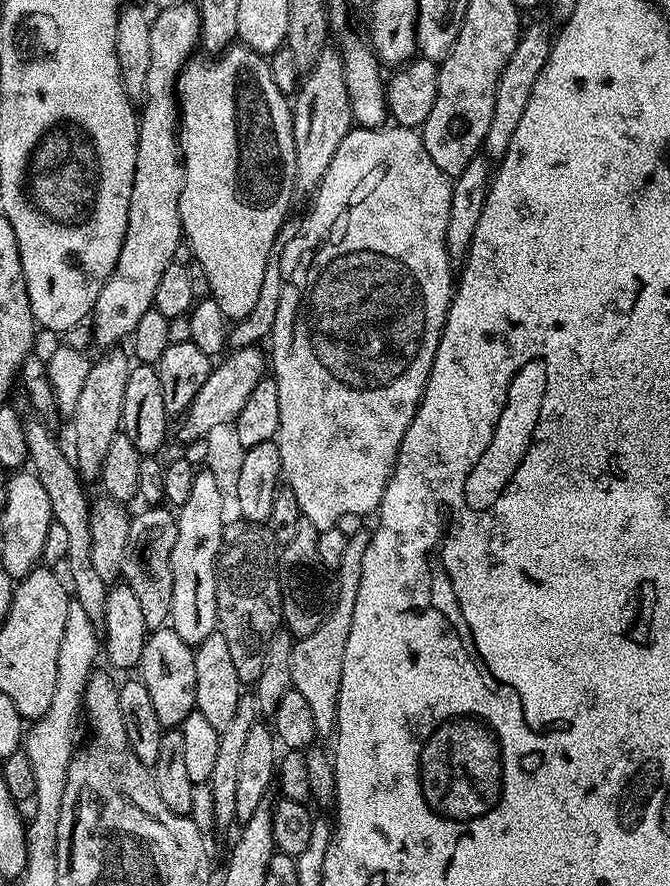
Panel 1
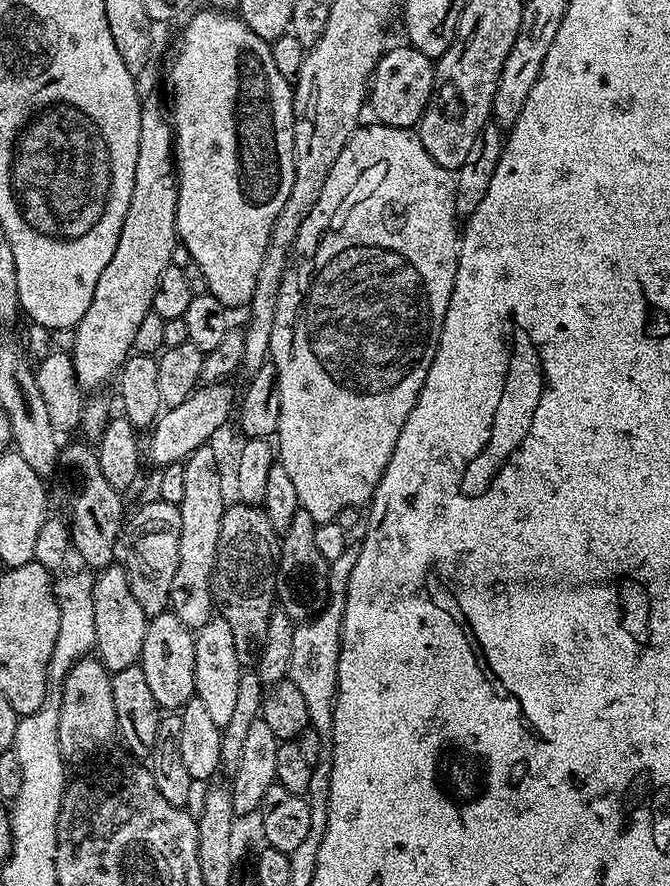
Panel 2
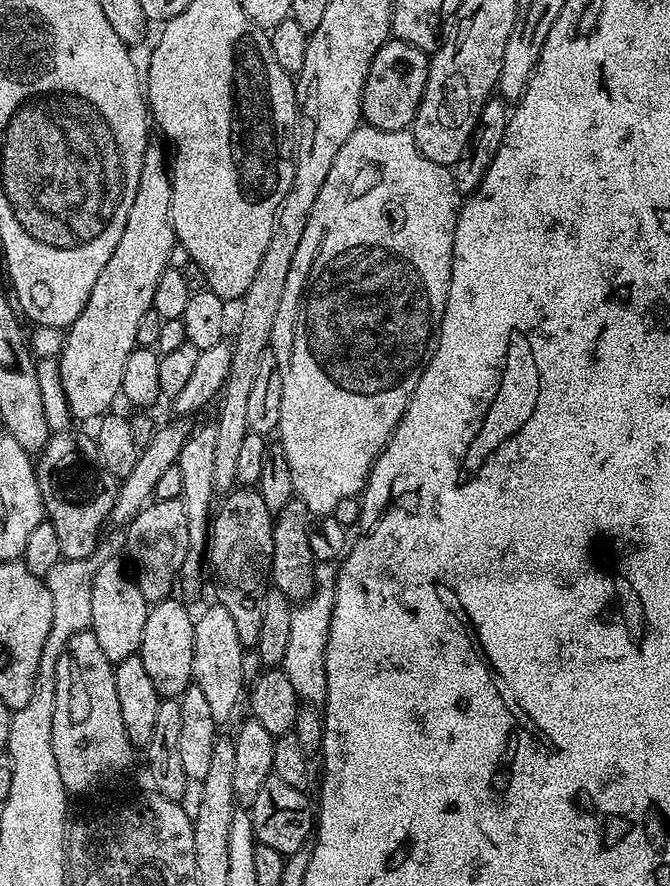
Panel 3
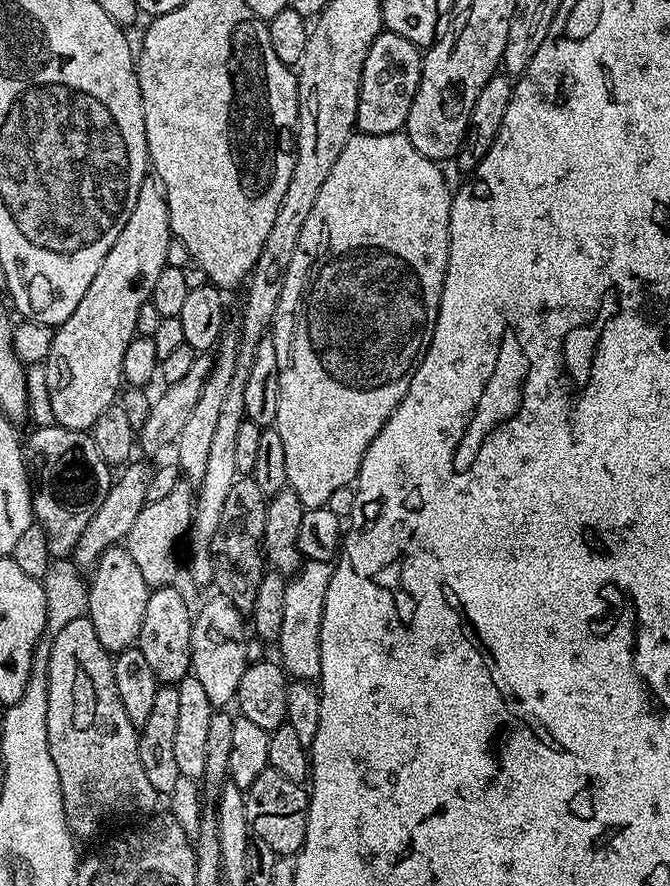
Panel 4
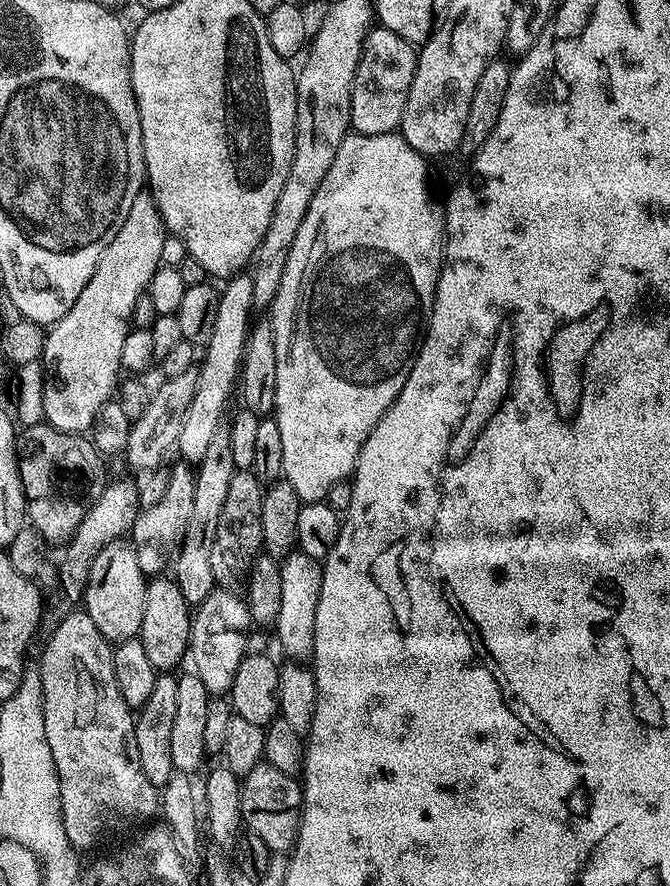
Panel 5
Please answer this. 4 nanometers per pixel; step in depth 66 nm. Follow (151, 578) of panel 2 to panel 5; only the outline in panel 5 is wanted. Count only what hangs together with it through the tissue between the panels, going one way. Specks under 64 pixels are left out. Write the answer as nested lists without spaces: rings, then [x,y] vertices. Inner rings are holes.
[[[187,462],[179,463],[168,468],[170,482],[166,495],[156,505],[143,509],[130,531],[131,543],[138,554],[138,566],[142,566],[148,578],[167,573],[175,565],[182,538],[186,538],[186,526],[190,526],[190,518],[194,518],[196,469]]]

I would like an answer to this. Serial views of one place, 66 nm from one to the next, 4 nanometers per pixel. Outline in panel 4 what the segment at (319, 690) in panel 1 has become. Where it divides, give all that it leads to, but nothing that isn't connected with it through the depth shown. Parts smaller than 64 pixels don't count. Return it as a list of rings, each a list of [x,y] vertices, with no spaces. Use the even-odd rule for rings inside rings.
[[[304,560],[295,576],[286,583],[286,598],[282,601],[282,630],[278,647],[279,663],[292,680],[316,682],[322,670],[320,653],[320,631],[322,630],[322,610],[326,598],[326,586],[330,586],[332,564]]]

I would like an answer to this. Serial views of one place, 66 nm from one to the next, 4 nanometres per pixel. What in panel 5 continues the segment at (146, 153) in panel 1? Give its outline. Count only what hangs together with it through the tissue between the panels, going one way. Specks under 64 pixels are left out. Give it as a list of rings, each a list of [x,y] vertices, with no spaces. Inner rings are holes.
[[[142,190],[122,222],[122,230],[114,234],[114,242],[106,246],[106,254],[98,258],[90,282],[78,294],[78,302],[70,306],[59,322],[47,329],[44,337],[44,420],[60,432],[84,434],[91,429],[98,410],[113,399],[122,376],[122,346],[130,331],[134,302],[145,295],[150,278],[162,267],[162,242],[166,235],[164,219],[152,200],[151,191]]]

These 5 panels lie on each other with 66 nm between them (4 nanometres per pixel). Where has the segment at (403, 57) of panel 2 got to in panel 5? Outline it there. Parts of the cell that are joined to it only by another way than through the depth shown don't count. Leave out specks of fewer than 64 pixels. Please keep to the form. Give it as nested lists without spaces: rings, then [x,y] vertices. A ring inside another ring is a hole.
[[[374,26],[369,30],[350,94],[353,133],[386,134],[399,129],[402,110],[406,110],[406,98],[410,94],[410,82],[414,82],[417,55],[417,49],[398,38],[394,30],[383,26]]]

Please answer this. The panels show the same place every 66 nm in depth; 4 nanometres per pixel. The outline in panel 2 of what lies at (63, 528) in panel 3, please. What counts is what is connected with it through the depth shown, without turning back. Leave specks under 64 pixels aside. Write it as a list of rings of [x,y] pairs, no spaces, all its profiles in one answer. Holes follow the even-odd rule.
[[[65,443],[60,450],[58,468],[58,476],[72,480],[72,485],[68,488],[67,519],[70,521],[75,555],[80,555],[89,564],[85,564],[89,569],[103,570],[113,563],[116,556],[116,543],[126,519],[125,497],[114,486],[110,486],[110,482],[106,482],[98,466],[96,453],[91,447]]]

